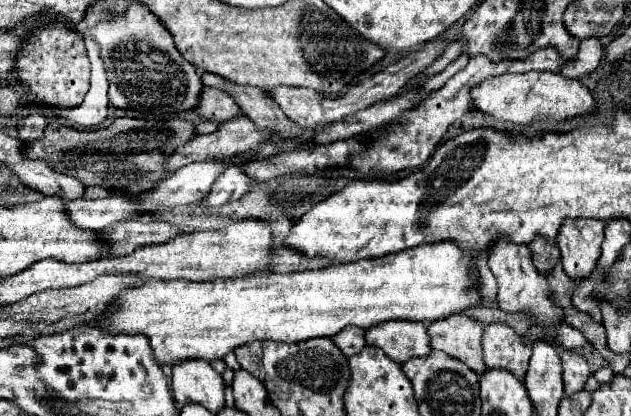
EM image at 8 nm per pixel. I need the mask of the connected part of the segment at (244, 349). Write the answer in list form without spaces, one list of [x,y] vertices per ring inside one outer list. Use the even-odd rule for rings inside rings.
[[[253,342],[251,346],[239,346],[235,350],[237,362],[241,364],[243,370],[253,374],[255,378],[263,380],[263,364],[261,364],[261,342]]]

